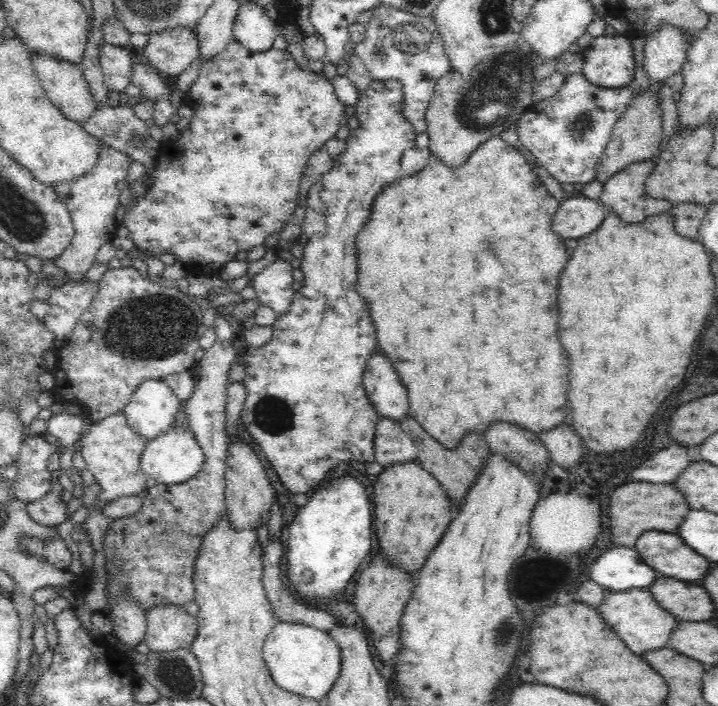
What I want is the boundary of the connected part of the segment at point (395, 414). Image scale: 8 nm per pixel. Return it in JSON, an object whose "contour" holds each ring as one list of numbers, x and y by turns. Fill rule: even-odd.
{"contour":[[374,350,374,354,370,355,370,358,366,360,365,373,363,376,363,385,370,402,377,409,377,413,381,416,392,416,394,420,400,421,406,412,408,412,408,394,406,394,406,388,404,384,400,382,392,362]]}

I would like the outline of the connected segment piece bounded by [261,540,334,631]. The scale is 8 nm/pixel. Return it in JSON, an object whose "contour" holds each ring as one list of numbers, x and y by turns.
{"contour":[[268,540,263,554,265,567,261,581,277,619,280,622,308,624,322,631,330,630,334,618,326,610,305,604,304,597,300,597,292,588,284,584,284,578,280,574,282,556,284,556,282,542]]}

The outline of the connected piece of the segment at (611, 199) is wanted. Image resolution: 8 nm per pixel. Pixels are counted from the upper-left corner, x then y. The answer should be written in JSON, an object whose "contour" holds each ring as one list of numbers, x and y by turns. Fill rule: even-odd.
{"contour":[[651,159,629,164,620,173,604,183,598,201,610,206,622,220,638,221,646,216,668,213,674,205,663,199,654,199,646,193,646,180,654,171]]}

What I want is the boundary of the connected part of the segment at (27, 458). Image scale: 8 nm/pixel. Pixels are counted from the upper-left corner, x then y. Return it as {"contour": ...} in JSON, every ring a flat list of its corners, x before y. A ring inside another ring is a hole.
{"contour":[[42,435,26,436,19,452,17,473,13,482,16,498,28,502,40,500,50,492,52,484,48,471,48,459,54,454,54,447]]}

